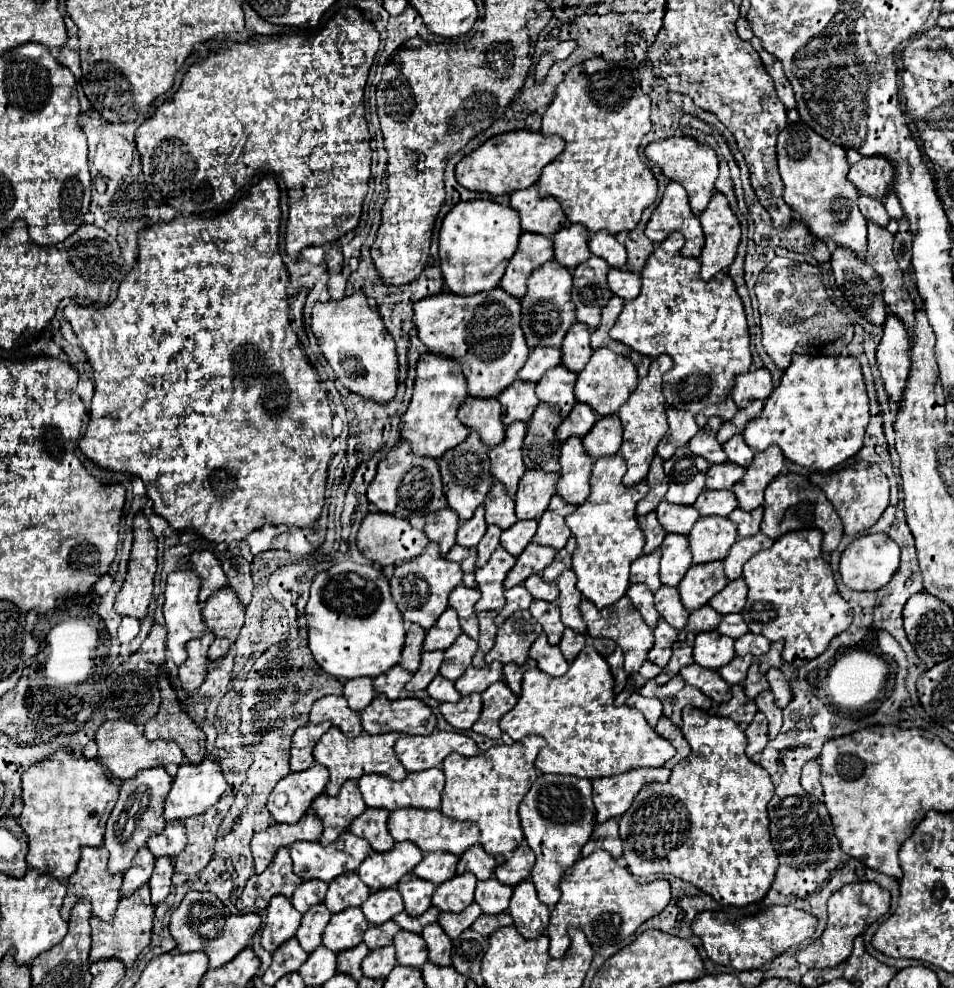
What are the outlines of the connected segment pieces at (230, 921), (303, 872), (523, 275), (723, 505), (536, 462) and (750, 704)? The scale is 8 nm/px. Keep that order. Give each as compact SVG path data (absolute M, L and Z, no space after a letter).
M189 890L179 904L177 910L171 914L169 932L173 940L177 942L179 952L195 952L201 950L209 956L209 968L217 968L233 960L243 948L249 946L251 938L261 926L259 914L241 914L233 916L227 906L211 892L197 892Z
M349 830L343 832L335 842L331 842L329 846L321 846L319 842L293 842L289 846L291 858L293 858L293 872L301 878L301 880L323 880L323 882L331 882L333 878L337 878L343 872L351 872L357 870L361 866L361 862L367 858L367 854L371 852L369 842L365 842L363 838L351 834Z
M523 232L521 240L519 240L519 248L515 252L515 256L509 260L509 266L501 278L501 288L515 296L515 298L523 298L525 296L525 282L529 278L529 274L533 272L533 268L545 264L553 260L553 242L547 236L541 234L531 234L531 232Z
M705 490L693 506L701 516L729 516L737 508L737 498L731 490Z
M539 404L533 418L527 424L527 436L523 442L523 462L527 470L557 472L559 470L559 448L555 430L561 424L561 416L547 404Z
M739 684L739 686L733 686L733 688L731 688L731 694L733 694L733 698L731 698L727 704L721 704L719 710L717 710L717 714L731 718L731 720L735 720L741 728L745 728L745 726L749 726L749 722L751 722L753 716L757 714L757 706L755 706L753 700L749 700L749 698L745 696L741 684Z

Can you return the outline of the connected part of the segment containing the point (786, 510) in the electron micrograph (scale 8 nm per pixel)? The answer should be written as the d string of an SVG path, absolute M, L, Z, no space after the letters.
M781 474L777 476L765 490L765 502L763 502L765 514L761 522L761 532L769 538L779 538L791 530L801 528L817 528L823 532L823 552L833 552L843 536L843 524L839 514L835 512L833 504L825 498L823 490L819 486L813 486L807 478L799 474Z

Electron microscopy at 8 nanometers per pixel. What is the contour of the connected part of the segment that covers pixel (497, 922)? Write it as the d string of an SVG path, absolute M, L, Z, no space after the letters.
M501 912L501 914L495 914L495 916L489 916L489 914L481 914L477 918L477 922L473 922L473 930L483 934L483 936L491 936L497 928L503 928L503 926L511 926L513 924L513 918L507 914L507 912Z

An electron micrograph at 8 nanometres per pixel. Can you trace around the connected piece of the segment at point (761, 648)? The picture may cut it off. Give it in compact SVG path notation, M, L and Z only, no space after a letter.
M747 632L745 636L741 636L741 638L735 640L735 652L737 652L737 656L745 656L745 654L761 656L761 654L765 654L769 650L769 646L771 646L771 642L767 638L751 634L751 632Z

